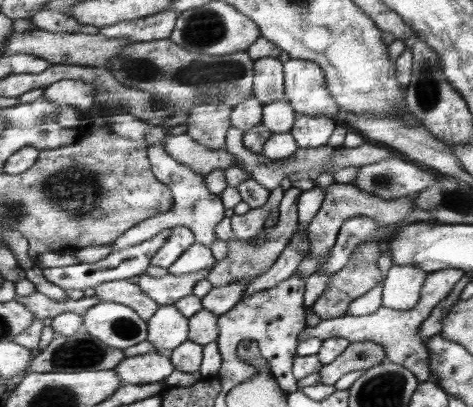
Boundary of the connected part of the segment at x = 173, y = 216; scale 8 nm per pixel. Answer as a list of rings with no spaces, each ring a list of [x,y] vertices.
[[[156,142],[148,147],[149,159],[151,161],[152,173],[156,175],[161,182],[164,182],[172,188],[175,196],[175,205],[171,210],[160,215],[148,218],[139,222],[131,229],[126,230],[119,238],[111,242],[109,246],[113,251],[128,249],[131,246],[139,245],[140,242],[148,241],[153,236],[163,230],[172,229],[174,226],[184,226],[193,231],[195,240],[209,246],[215,239],[215,226],[223,220],[225,208],[222,204],[221,196],[212,194],[209,191],[208,184],[205,183],[205,176],[200,171],[193,170],[188,163],[180,162],[178,159],[167,154],[163,142]]]

